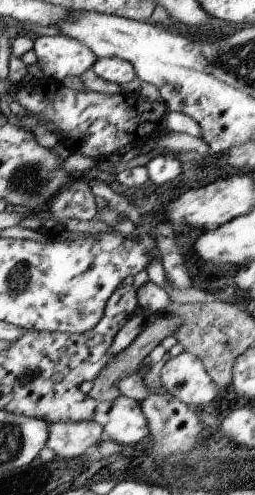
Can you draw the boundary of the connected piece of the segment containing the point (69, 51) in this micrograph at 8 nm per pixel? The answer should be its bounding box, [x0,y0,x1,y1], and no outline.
[33,36,97,84]

